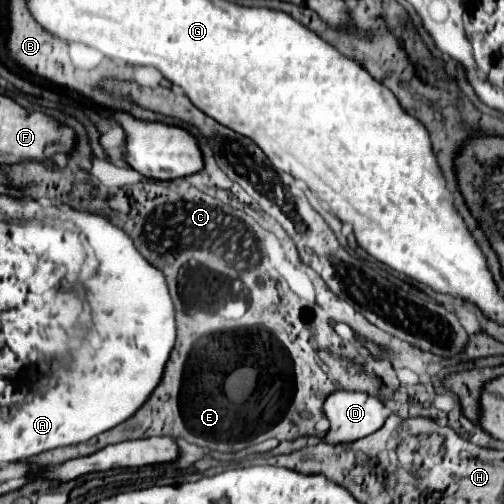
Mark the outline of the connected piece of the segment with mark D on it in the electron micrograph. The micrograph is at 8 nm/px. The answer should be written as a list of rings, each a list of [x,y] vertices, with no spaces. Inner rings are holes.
[[[338,390],[326,398],[324,414],[330,420],[328,442],[338,444],[376,432],[384,424],[388,410],[378,396],[368,392]]]

